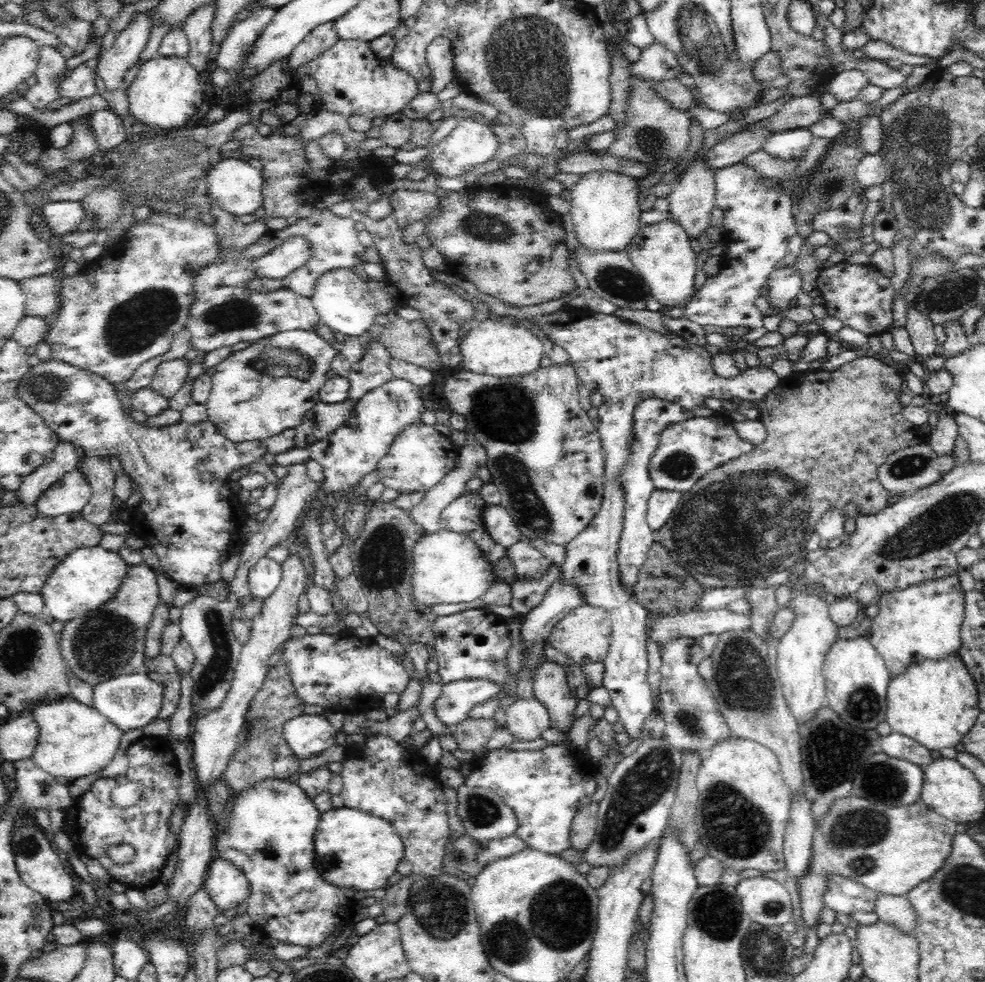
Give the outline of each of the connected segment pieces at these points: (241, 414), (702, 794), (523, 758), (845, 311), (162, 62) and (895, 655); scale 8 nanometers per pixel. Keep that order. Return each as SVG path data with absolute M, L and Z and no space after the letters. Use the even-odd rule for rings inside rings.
M305 330L279 332L257 340L243 350L232 351L228 358L207 370L213 384L208 400L204 404L209 421L217 426L220 434L234 443L265 440L281 434L288 428L296 428L308 410L321 401L319 395L321 386L338 353L339 349L330 345L316 331Z
M730 737L722 742L718 742L712 750L708 750L703 756L702 763L697 775L697 789L699 790L699 800L697 804L697 813L695 822L699 832L699 841L705 846L707 854L714 856L722 862L725 867L741 870L761 870L762 872L774 872L774 870L784 869L786 859L784 859L784 836L788 824L789 810L791 807L792 793L790 787L785 782L781 774L781 767L775 752L768 747L762 746L753 740L744 740L743 738Z
M551 743L541 750L511 750L505 747L488 751L477 762L469 761L475 767L469 776L464 778L464 783L469 787L486 787L496 791L504 802L515 812L518 828L515 832L528 847L541 853L557 855L560 851L570 849L570 827L575 814L586 804L592 802L592 795L596 792L596 783L593 776L585 777L583 771L573 766L571 752L564 744Z
M846 260L832 268L820 270L816 279L816 289L820 291L828 314L841 320L843 326L860 330L868 336L880 335L891 326L892 306L895 291L889 278L886 278L877 266L857 265Z
M161 56L147 60L127 88L130 114L143 122L143 130L186 126L198 114L205 97L198 76L197 70L182 57Z
M957 572L908 586L904 590L880 592L877 598L880 608L871 620L868 638L884 660L891 678L903 674L908 666L915 663L941 660L959 652L966 604L964 592Z

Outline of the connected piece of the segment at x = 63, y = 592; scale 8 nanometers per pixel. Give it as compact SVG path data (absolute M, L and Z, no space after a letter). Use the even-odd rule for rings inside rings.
M99 544L71 550L56 563L52 574L48 575L41 588L44 612L52 616L53 620L66 622L102 606L116 594L127 570L128 565L120 553L108 551Z

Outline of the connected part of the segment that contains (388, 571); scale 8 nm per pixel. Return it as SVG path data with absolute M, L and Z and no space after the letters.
M378 499L372 501L364 530L354 540L353 574L360 579L362 587L364 587L369 602L367 614L369 614L371 622L378 627L380 635L406 647L410 644L424 644L431 650L432 646L435 646L433 625L437 616L432 612L432 605L423 605L412 597L412 572L414 572L412 550L419 538L427 533L423 526L412 519L409 510L400 509L392 501L379 502Z

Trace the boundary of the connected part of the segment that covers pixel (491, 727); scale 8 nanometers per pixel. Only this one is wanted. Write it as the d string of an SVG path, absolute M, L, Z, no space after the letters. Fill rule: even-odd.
M468 717L460 724L453 726L452 733L460 750L474 752L482 747L484 748L490 738L492 738L497 725L494 718L476 719Z

